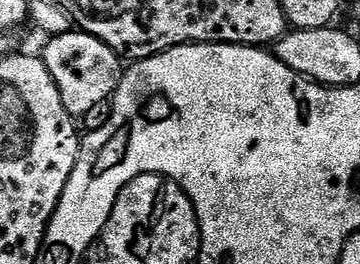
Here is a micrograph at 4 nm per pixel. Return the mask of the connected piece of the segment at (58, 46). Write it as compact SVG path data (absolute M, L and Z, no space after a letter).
M84 32L69 33L55 34L48 39L43 61L59 88L59 96L63 96L63 108L67 108L74 119L81 120L84 114L91 113L96 106L104 107L112 99L121 83L123 62L103 40Z

